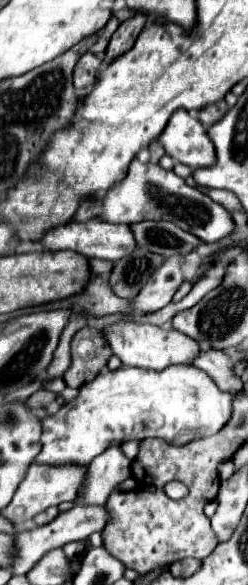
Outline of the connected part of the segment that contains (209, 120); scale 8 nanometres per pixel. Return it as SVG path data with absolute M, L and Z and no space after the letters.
M222 100L222 102L210 104L210 106L206 106L204 110L200 110L200 112L198 112L198 120L204 124L204 128L210 128L210 126L214 126L226 112L228 112L228 106L226 106L226 102Z

